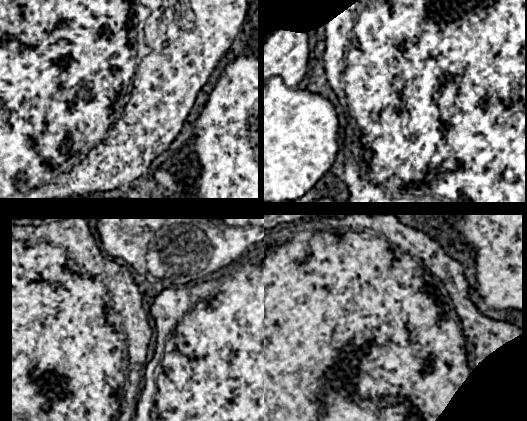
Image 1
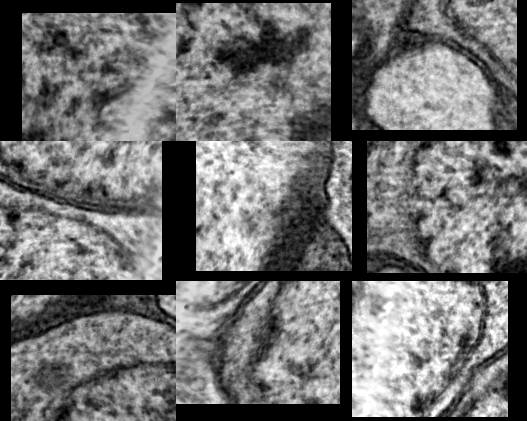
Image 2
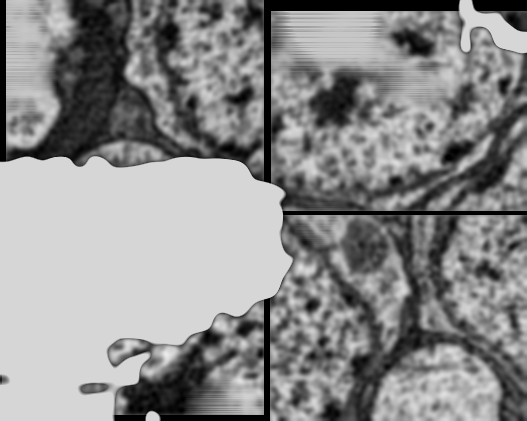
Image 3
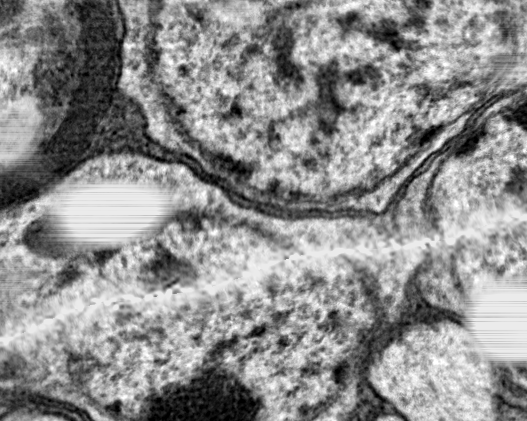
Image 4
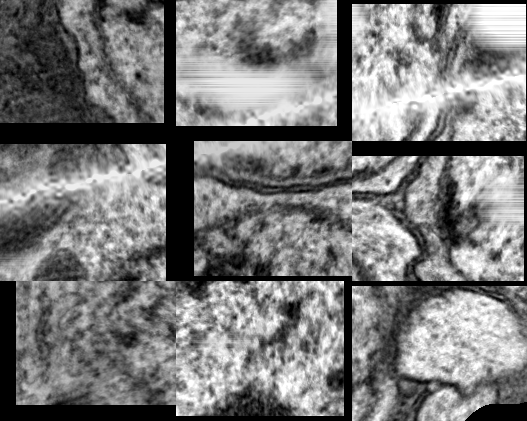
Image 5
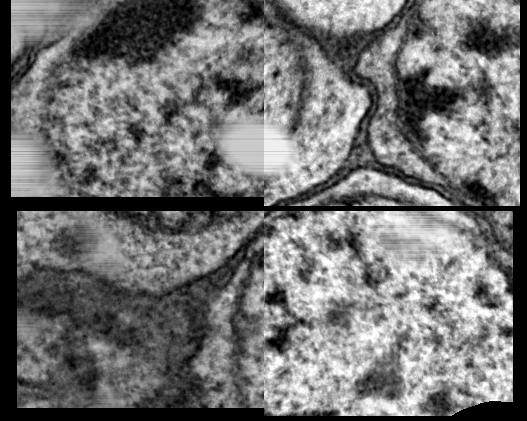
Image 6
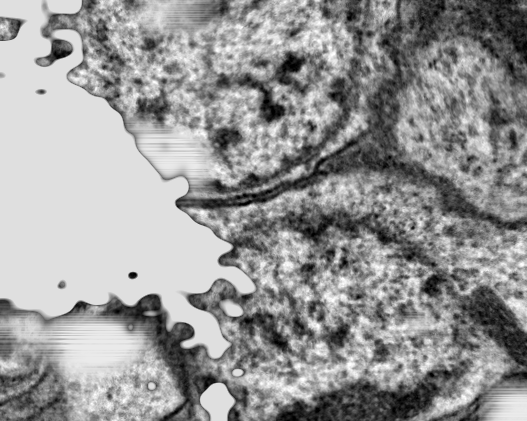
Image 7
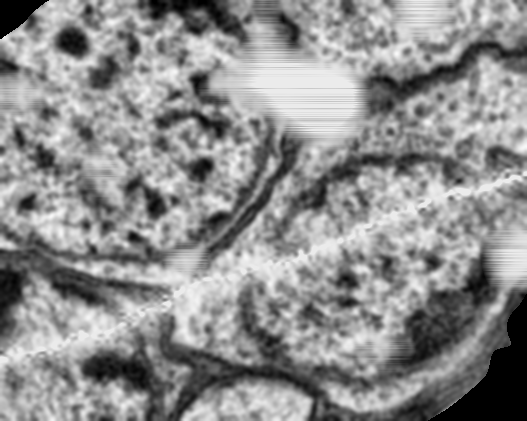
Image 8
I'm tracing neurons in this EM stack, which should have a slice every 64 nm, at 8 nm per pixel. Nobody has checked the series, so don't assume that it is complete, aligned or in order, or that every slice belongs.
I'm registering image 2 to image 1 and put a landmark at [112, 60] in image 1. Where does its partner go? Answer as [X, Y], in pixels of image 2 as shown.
[87, 411]

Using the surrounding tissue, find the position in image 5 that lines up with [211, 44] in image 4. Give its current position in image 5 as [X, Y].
[158, 46]

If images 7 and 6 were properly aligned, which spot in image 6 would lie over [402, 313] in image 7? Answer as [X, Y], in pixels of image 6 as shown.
[115, 141]

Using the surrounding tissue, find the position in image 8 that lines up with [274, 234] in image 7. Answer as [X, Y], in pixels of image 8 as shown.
[292, 226]

